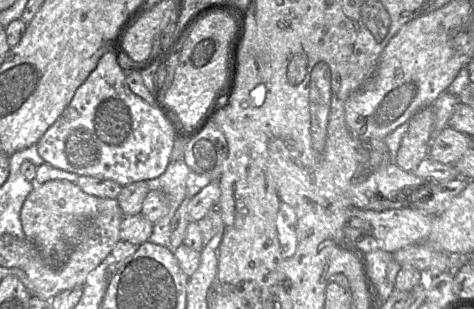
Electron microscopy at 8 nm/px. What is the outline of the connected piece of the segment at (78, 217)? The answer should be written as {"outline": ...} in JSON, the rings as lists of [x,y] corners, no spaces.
{"outline":[[[67,180],[36,184],[26,197],[20,212],[22,229],[50,268],[60,269],[66,264],[71,252],[82,239],[84,227],[96,216],[99,199],[100,197],[83,192],[77,184]]]}

